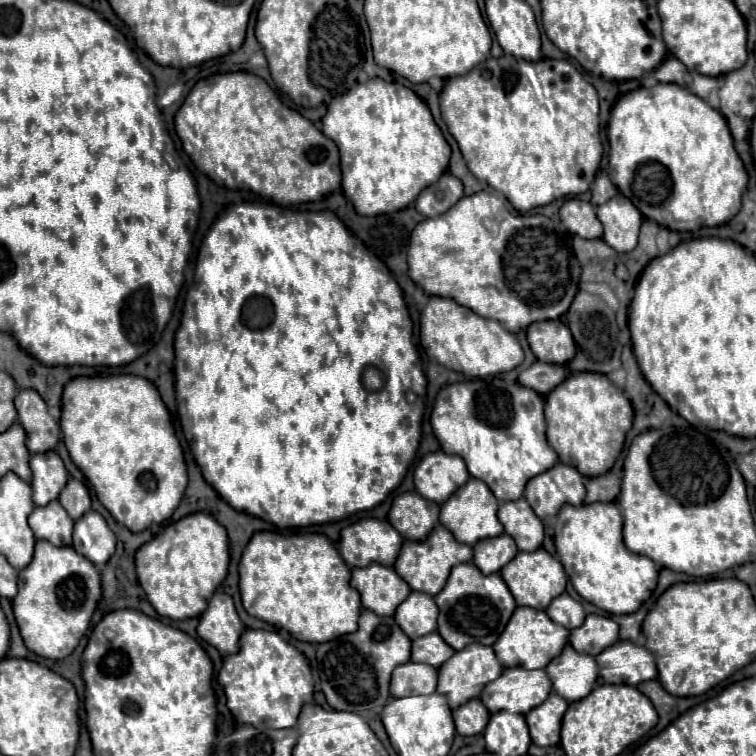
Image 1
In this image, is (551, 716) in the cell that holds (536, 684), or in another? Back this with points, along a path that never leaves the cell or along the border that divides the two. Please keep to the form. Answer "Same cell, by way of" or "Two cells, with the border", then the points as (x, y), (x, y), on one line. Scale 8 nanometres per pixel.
Two cells, with the border (524, 715), (528, 714), (529, 710), (532, 710), (535, 706), (540, 706), (550, 696), (550, 693), (553, 692)

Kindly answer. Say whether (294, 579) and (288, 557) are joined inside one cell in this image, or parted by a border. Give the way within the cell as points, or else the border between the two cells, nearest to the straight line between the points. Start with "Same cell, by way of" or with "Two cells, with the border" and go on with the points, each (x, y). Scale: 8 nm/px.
Same cell, by way of (290, 575)

